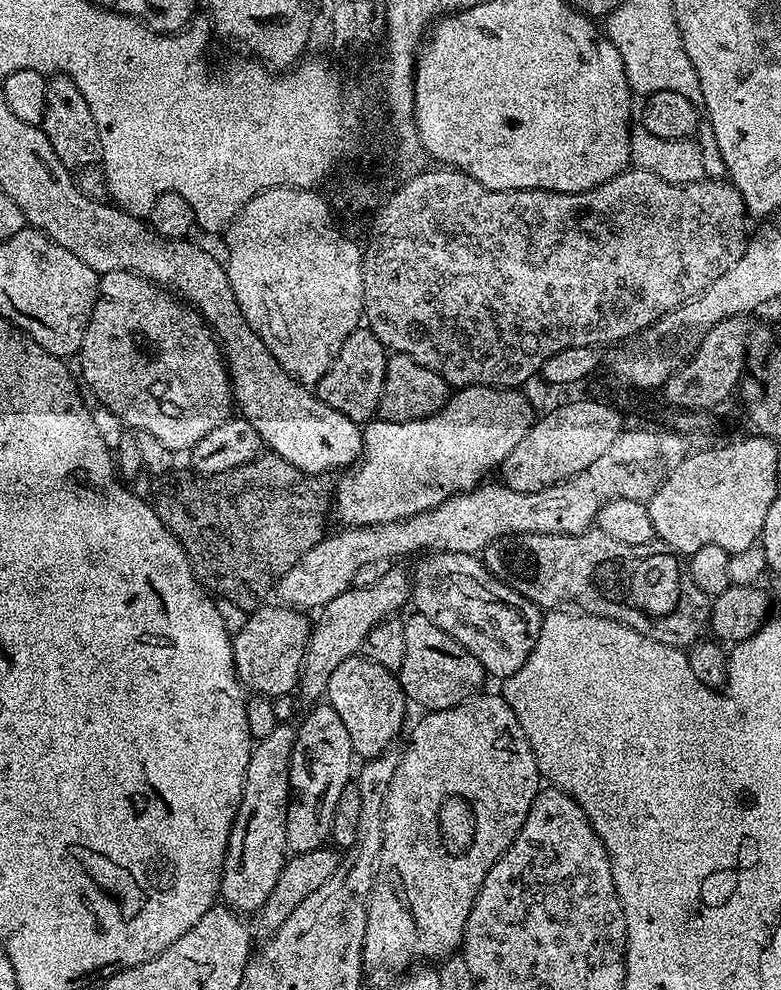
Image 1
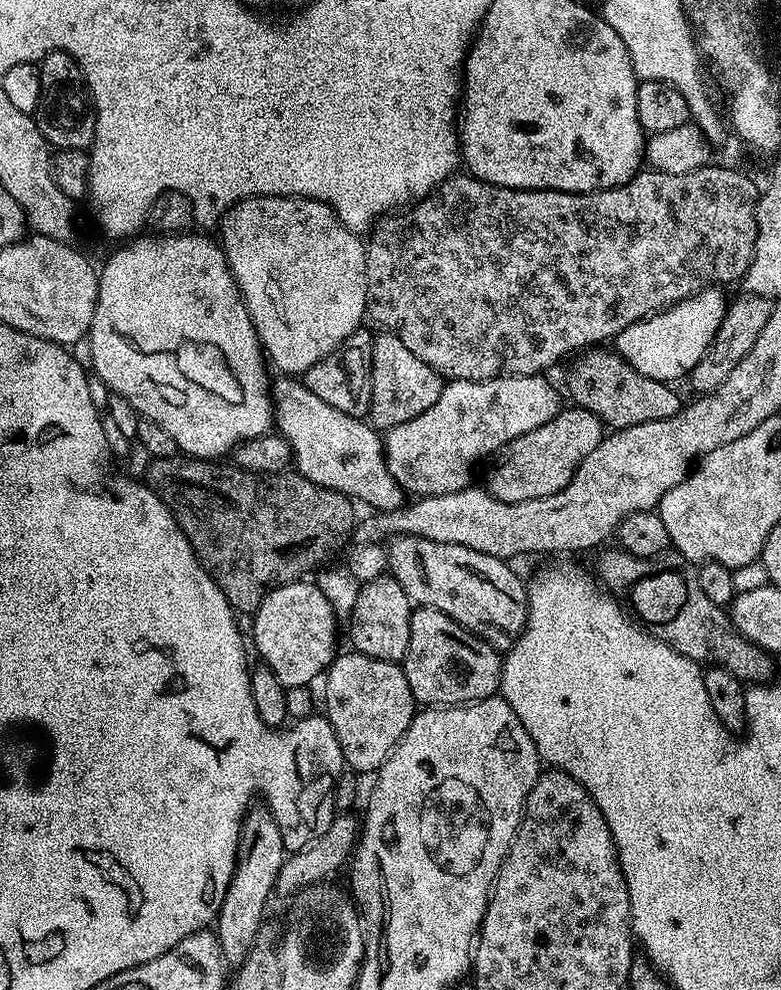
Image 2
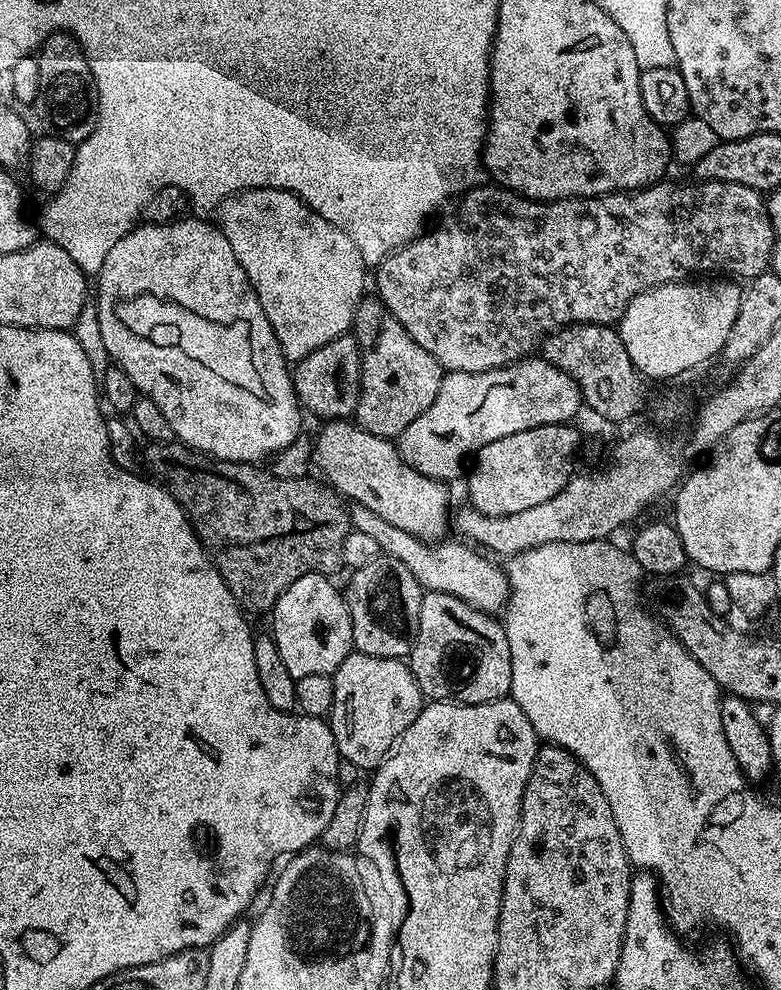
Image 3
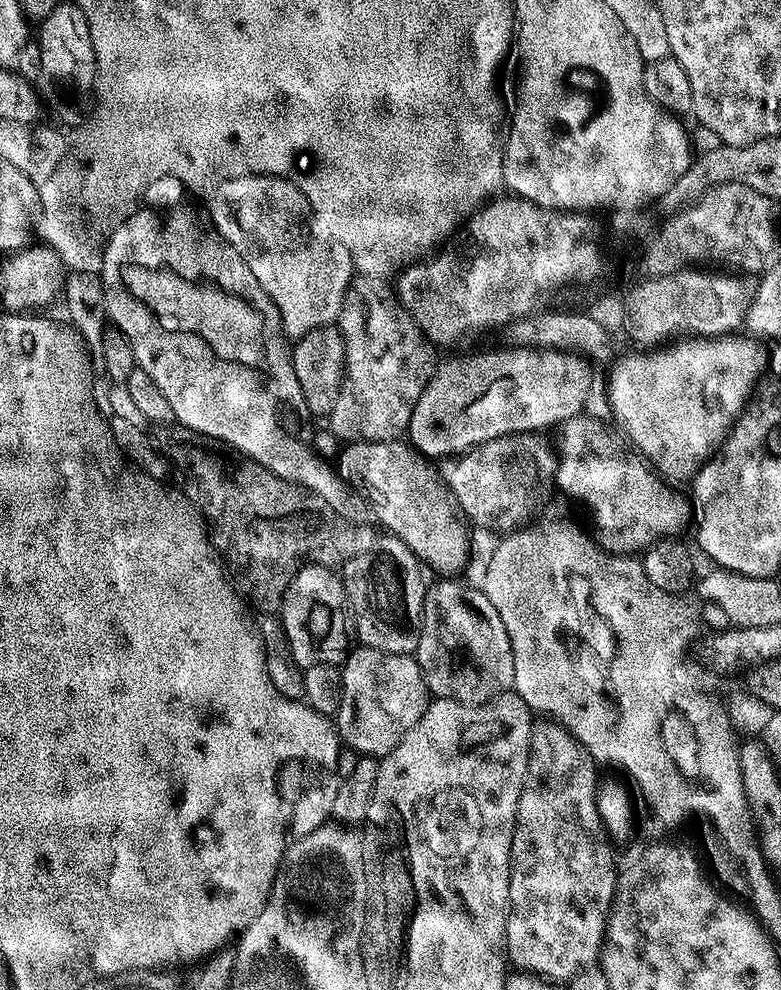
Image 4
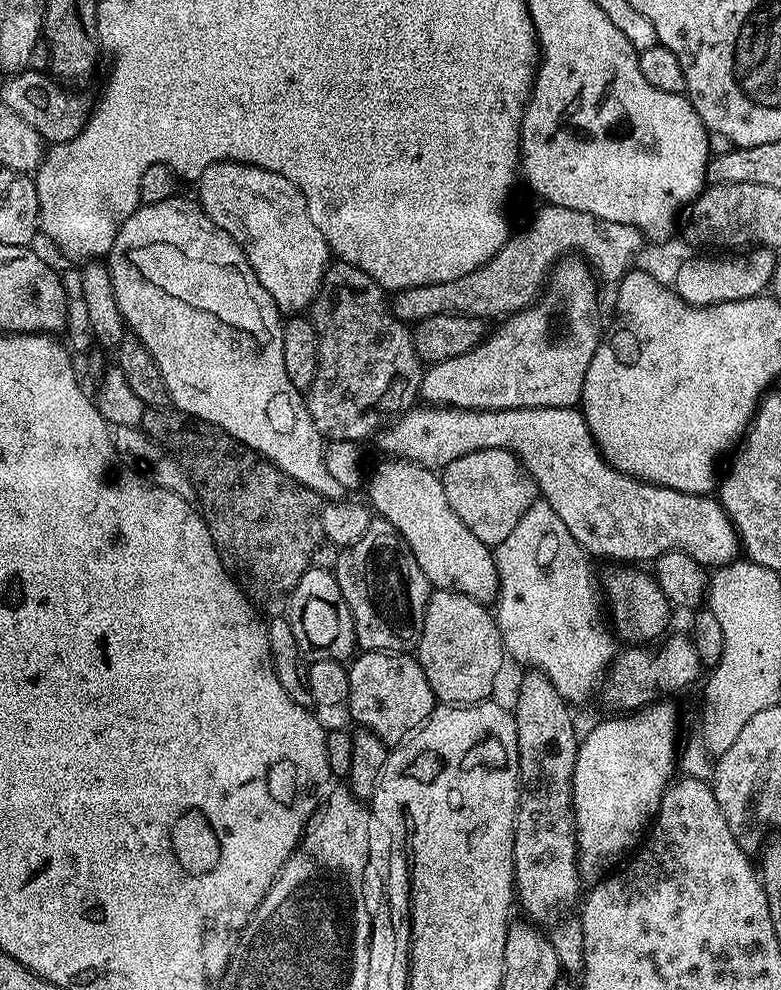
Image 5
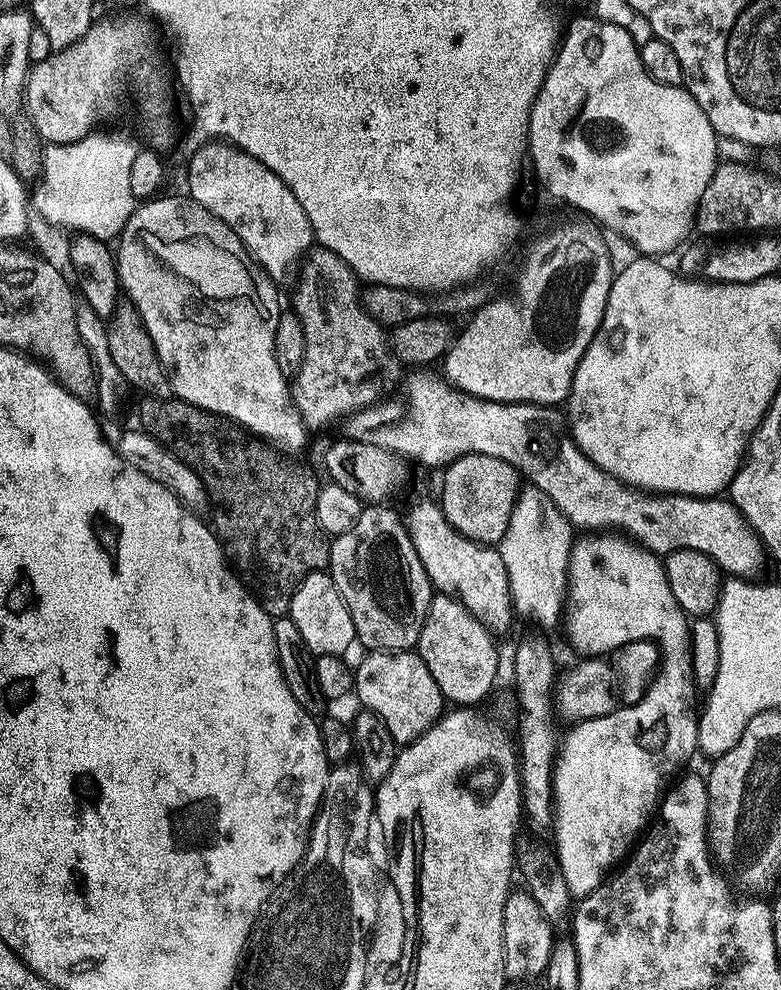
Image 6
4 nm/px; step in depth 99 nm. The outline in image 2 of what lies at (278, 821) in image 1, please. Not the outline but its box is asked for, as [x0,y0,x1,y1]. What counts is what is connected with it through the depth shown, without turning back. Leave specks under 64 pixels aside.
[214,806,286,966]

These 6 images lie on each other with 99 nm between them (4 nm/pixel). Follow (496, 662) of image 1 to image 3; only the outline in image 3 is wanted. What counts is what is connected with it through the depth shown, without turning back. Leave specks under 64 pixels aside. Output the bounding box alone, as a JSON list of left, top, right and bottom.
[351,503,509,614]

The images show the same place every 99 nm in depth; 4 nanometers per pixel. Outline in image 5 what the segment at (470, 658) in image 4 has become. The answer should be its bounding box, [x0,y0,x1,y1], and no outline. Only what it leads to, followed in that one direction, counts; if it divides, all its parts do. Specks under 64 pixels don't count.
[414,590,506,704]

